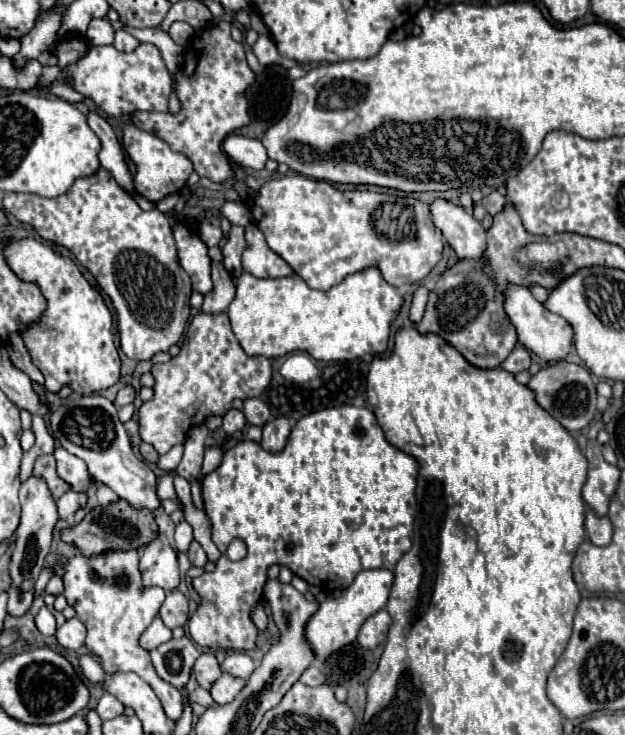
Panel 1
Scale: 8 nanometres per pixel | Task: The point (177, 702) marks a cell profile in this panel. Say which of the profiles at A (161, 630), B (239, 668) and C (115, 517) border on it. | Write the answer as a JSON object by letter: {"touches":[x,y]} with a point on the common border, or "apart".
{"A":{"touches":[142,633]},"B":"apart","C":{"touches":[108,549]}}

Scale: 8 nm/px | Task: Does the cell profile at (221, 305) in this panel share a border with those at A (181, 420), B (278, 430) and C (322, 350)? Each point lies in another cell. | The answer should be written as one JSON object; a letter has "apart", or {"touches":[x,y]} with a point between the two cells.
{"A":{"touches":[212,313]},"B":"apart","C":{"touches":[234,295]}}

